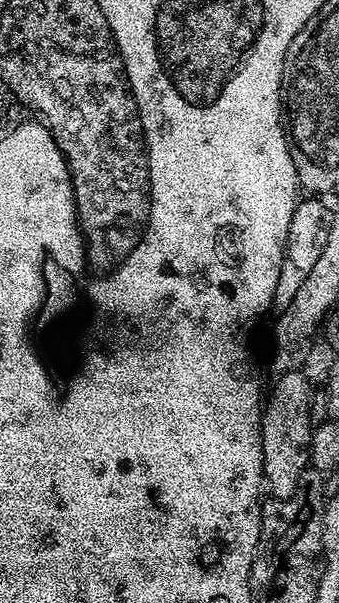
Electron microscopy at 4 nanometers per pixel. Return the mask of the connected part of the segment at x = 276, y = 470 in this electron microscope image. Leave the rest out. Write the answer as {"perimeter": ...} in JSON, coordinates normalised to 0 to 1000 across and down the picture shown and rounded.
{"perimeter":[[[894,615],[844,617],[811,625],[802,652],[788,652],[767,700],[767,738],[779,761],[779,794],[802,808],[799,821],[817,829],[855,826],[885,808],[891,786],[912,781],[914,733],[923,706],[914,697],[923,638],[909,638]]]}

